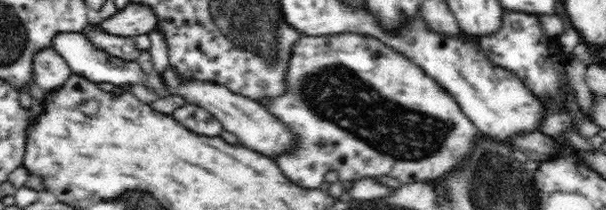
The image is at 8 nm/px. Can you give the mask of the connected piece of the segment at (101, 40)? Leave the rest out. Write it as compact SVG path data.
M88 27L86 37L99 49L108 52L111 56L123 60L136 61L141 49L137 48L137 38L131 36L115 36L103 29Z

